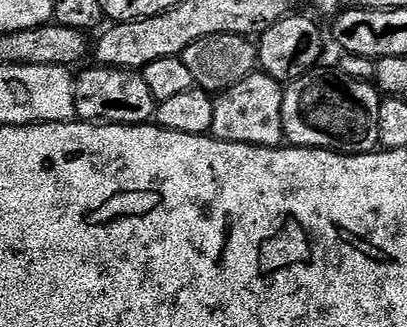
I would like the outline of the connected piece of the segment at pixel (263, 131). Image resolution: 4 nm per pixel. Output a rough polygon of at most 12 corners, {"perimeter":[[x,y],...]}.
{"perimeter":[[259,70],[215,97],[217,140],[285,143],[284,88]]}

